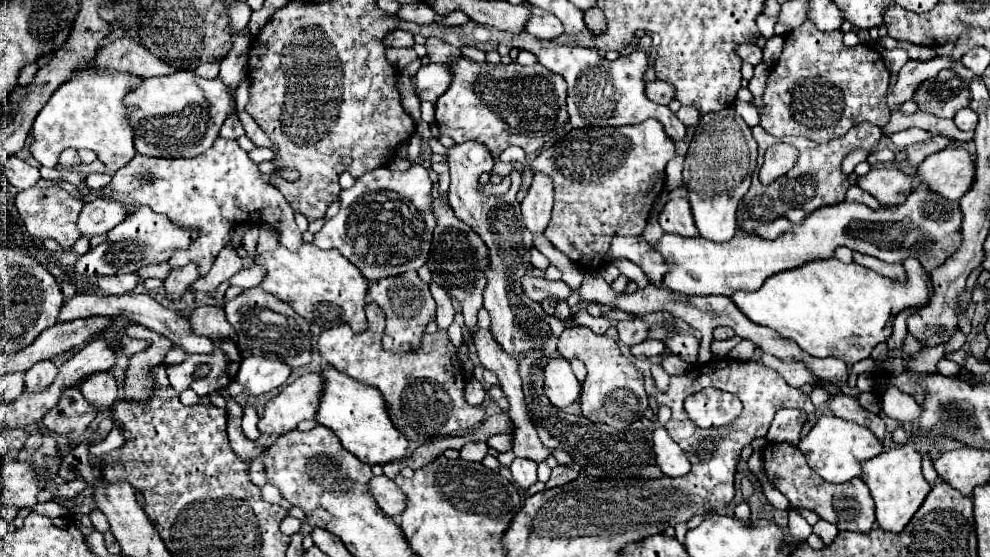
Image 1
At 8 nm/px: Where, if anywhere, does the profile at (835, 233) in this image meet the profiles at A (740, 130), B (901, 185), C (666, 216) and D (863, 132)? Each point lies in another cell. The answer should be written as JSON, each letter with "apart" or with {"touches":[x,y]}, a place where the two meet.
{"A":{"touches":[716,242]},"B":{"touches":[898,204]},"C":{"touches":[681,234]},"D":{"touches":[820,209]}}

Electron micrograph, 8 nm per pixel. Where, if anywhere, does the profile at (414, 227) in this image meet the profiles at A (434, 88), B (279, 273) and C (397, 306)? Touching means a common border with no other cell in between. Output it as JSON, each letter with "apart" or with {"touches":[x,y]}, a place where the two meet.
{"A":"apart","B":{"touches":[344,256]},"C":{"touches":[392,276]}}

